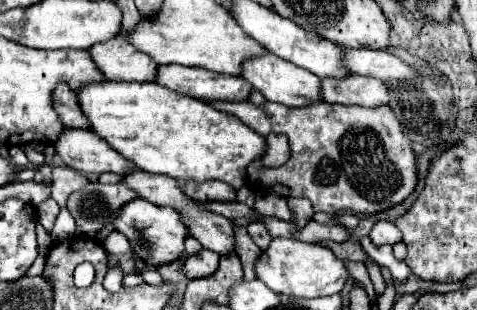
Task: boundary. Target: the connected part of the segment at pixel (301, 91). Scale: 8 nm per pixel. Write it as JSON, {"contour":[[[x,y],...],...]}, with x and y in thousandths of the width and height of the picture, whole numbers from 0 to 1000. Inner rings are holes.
{"contour":[[[560,168],[556,181],[543,181],[539,194],[518,194],[514,200],[514,232],[505,252],[522,258],[535,290],[543,290],[564,329],[585,329],[597,342],[644,342],[656,329],[673,329],[673,252],[660,245],[656,232],[627,219],[618,206],[606,206],[602,194],[589,194],[585,181]]]}

